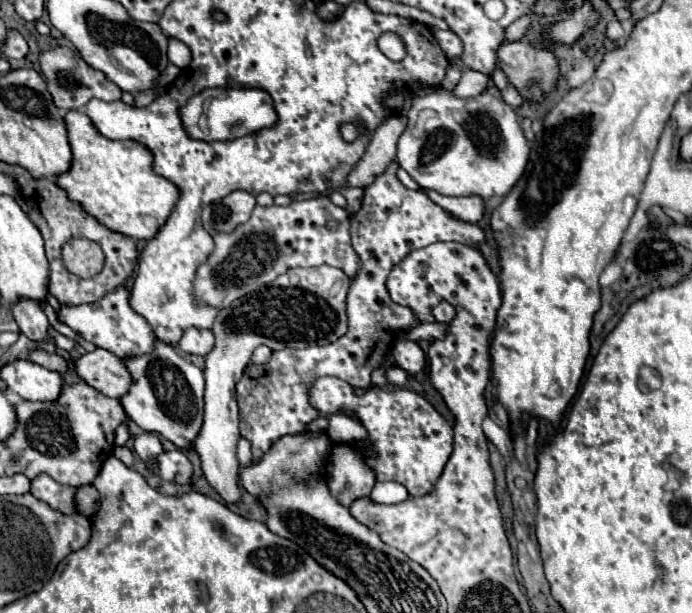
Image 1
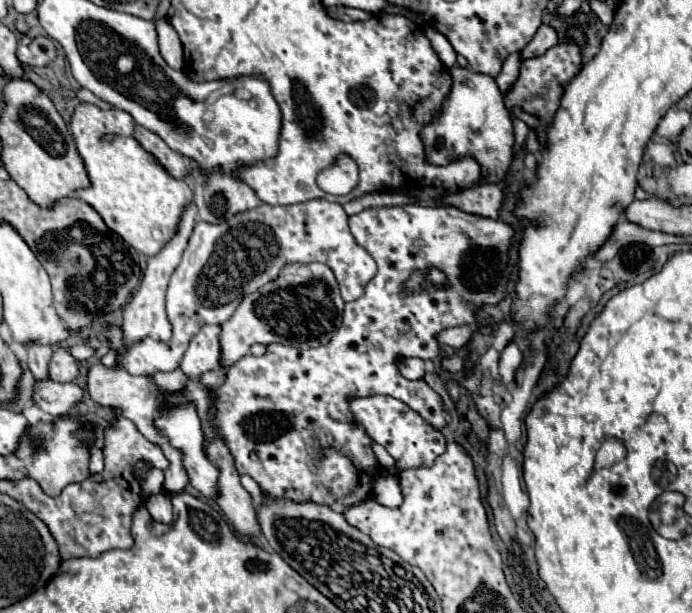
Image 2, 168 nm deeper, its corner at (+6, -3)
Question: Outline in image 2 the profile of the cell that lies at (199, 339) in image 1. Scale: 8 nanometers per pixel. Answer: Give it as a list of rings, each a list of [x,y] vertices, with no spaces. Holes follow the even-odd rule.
[[[205,325],[191,339],[191,345],[181,361],[181,371],[189,379],[199,379],[205,371],[215,371],[221,365],[219,333],[221,325]]]

